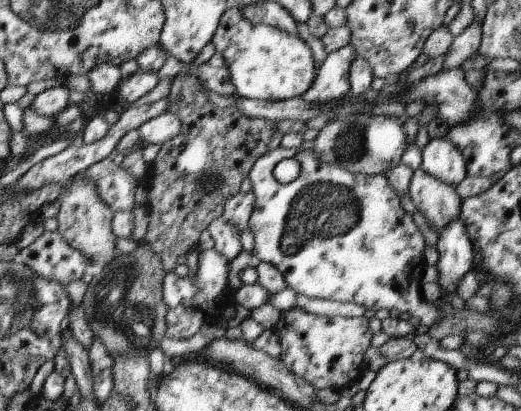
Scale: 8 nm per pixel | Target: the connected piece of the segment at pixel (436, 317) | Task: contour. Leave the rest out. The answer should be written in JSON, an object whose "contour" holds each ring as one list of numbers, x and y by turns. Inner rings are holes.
{"contour":[[278,147,274,150,264,152,252,165,247,177,252,184,251,193,255,198,254,210,251,212,247,222,247,229,253,236,253,249,251,253,254,255,256,261,267,262,273,267,276,267,278,272,282,275,286,286,290,287,295,294,303,295,307,298,321,298,336,302,353,302,356,303,356,305,364,307,366,310,372,311,386,309,386,311,389,312,392,311,392,309,396,309,396,311,400,313,408,313,408,315,413,316,421,325,427,328,433,327,441,319,443,313,439,310,439,307,432,303,427,303,421,295,421,279,426,267,423,261,423,250,425,249,424,237,414,224,411,215,405,213,402,207,400,207,398,193,390,188,384,174,354,174,350,171,346,171,346,169,317,161,313,157,311,149,299,151,298,148,284,149],[287,158,294,159,299,164,298,177,288,184,280,184,272,177,272,171,280,161]]}

